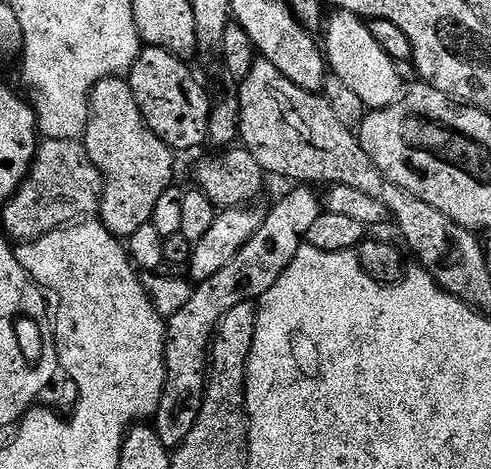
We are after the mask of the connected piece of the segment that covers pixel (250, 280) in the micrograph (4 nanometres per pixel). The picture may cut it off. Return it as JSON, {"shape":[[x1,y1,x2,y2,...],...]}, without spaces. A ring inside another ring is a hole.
{"shape":[[300,184,269,212,263,215,260,226,252,238,236,256,220,272,193,289,190,300,172,318,167,319,166,329,162,334,164,342,164,391,154,415,154,428,158,432,158,440,169,448,175,448,190,436,190,428,198,420,204,403,204,384,206,367,212,344,212,336,216,333,216,325,240,302,245,301,248,294,259,295,265,290,274,288,274,284,286,272,290,260,298,256,298,248,302,240,307,239,310,224,318,220,322,213,322,202,316,199,315,189]]}

